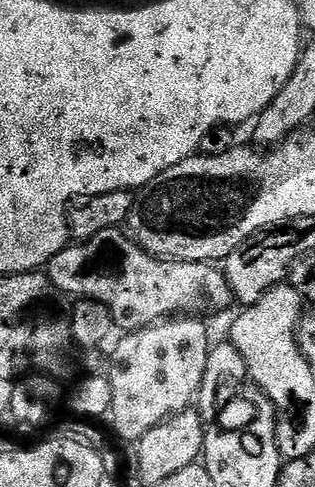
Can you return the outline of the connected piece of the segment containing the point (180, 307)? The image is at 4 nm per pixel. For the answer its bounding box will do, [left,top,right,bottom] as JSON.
[45,228,233,332]

